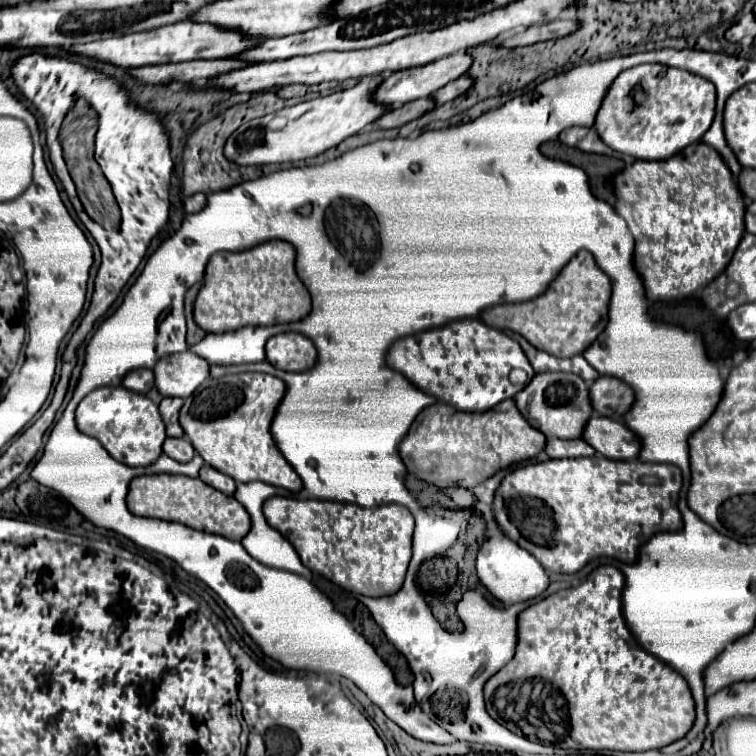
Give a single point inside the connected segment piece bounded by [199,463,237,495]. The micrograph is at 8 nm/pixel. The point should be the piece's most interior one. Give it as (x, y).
(221, 482)

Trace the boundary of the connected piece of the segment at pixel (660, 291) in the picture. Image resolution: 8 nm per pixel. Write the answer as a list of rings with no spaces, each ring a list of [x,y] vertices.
[[[693,143],[691,147],[685,147],[681,153],[673,155],[669,159],[663,159],[663,161],[637,161],[637,163],[625,167],[625,171],[621,171],[615,177],[615,195],[617,195],[615,211],[617,211],[617,215],[621,215],[621,221],[627,221],[627,227],[635,239],[635,265],[637,265],[639,275],[643,277],[647,299],[651,299],[651,301],[685,299],[685,297],[693,295],[697,289],[703,289],[705,285],[709,285],[717,275],[721,275],[721,271],[725,271],[725,267],[729,265],[729,261],[745,233],[745,203],[743,203],[741,189],[737,187],[737,181],[733,179],[729,167],[725,167],[725,161],[721,159],[721,155],[717,155],[717,151],[713,151],[713,147],[709,147],[705,143]]]

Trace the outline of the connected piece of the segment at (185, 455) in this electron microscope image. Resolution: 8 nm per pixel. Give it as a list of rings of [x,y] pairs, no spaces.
[[[167,437],[163,443],[163,453],[167,453],[171,459],[175,459],[179,463],[187,463],[189,459],[193,459],[195,449],[193,449],[191,441],[185,437],[179,437],[179,439]]]

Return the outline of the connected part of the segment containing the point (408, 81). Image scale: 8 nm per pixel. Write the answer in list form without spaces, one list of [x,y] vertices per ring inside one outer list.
[[[455,53],[455,55],[449,55],[449,57],[443,57],[443,59],[437,59],[437,61],[431,61],[427,65],[421,65],[421,67],[411,67],[411,69],[401,69],[401,71],[395,71],[391,77],[387,77],[379,91],[375,93],[375,99],[381,101],[381,103],[387,103],[387,105],[403,105],[407,101],[415,101],[415,99],[421,99],[421,97],[429,97],[433,95],[433,91],[439,91],[443,85],[447,85],[449,81],[455,81],[457,77],[465,75],[469,71],[473,63],[473,57],[467,55],[467,53]]]

